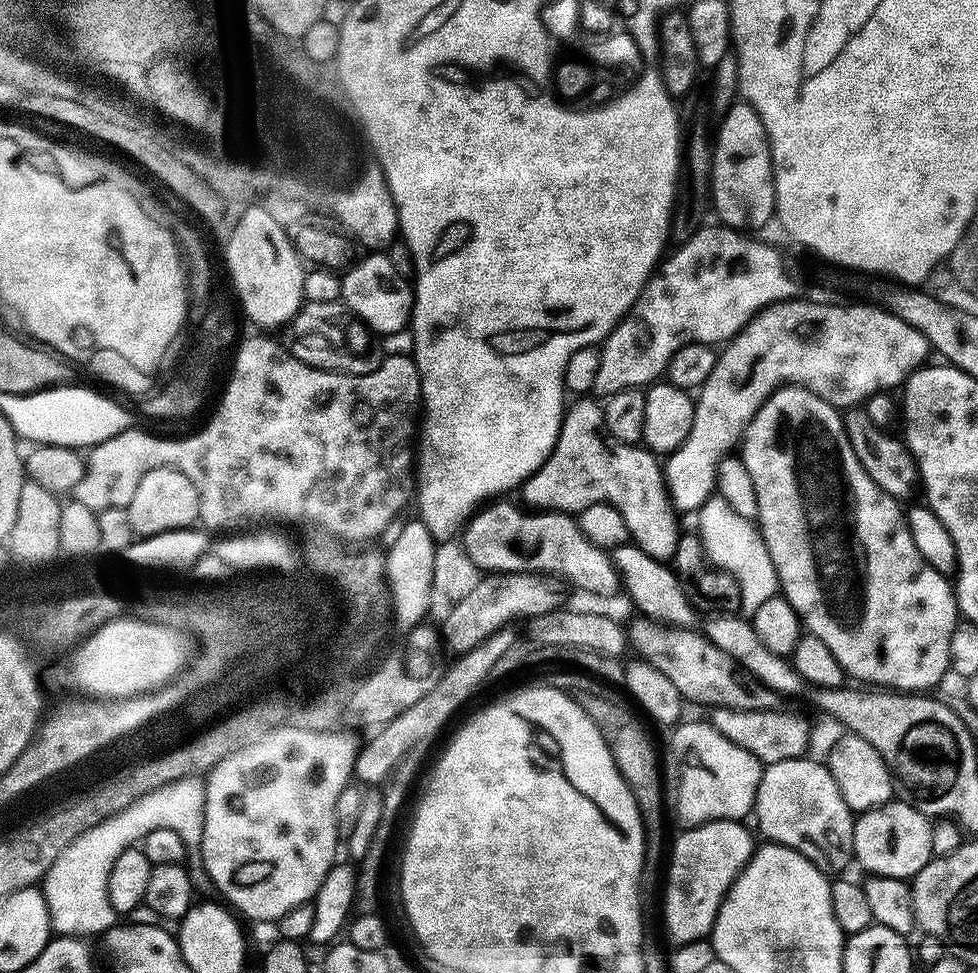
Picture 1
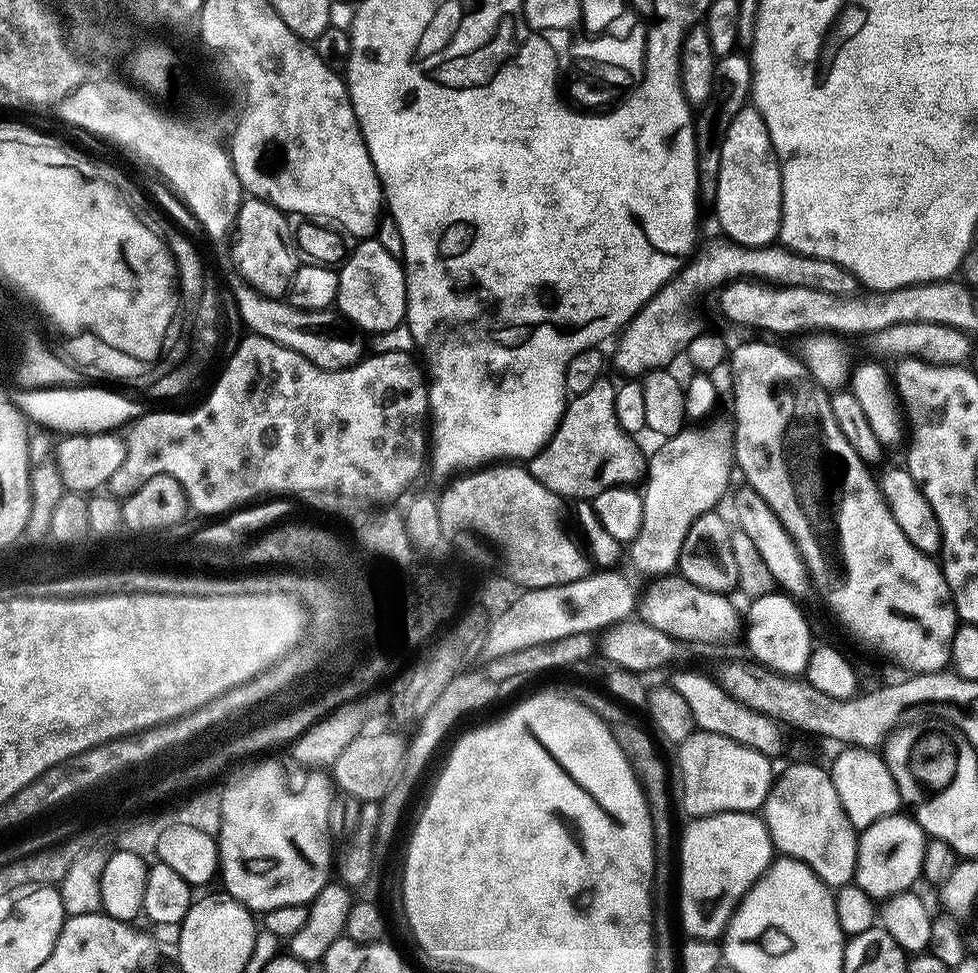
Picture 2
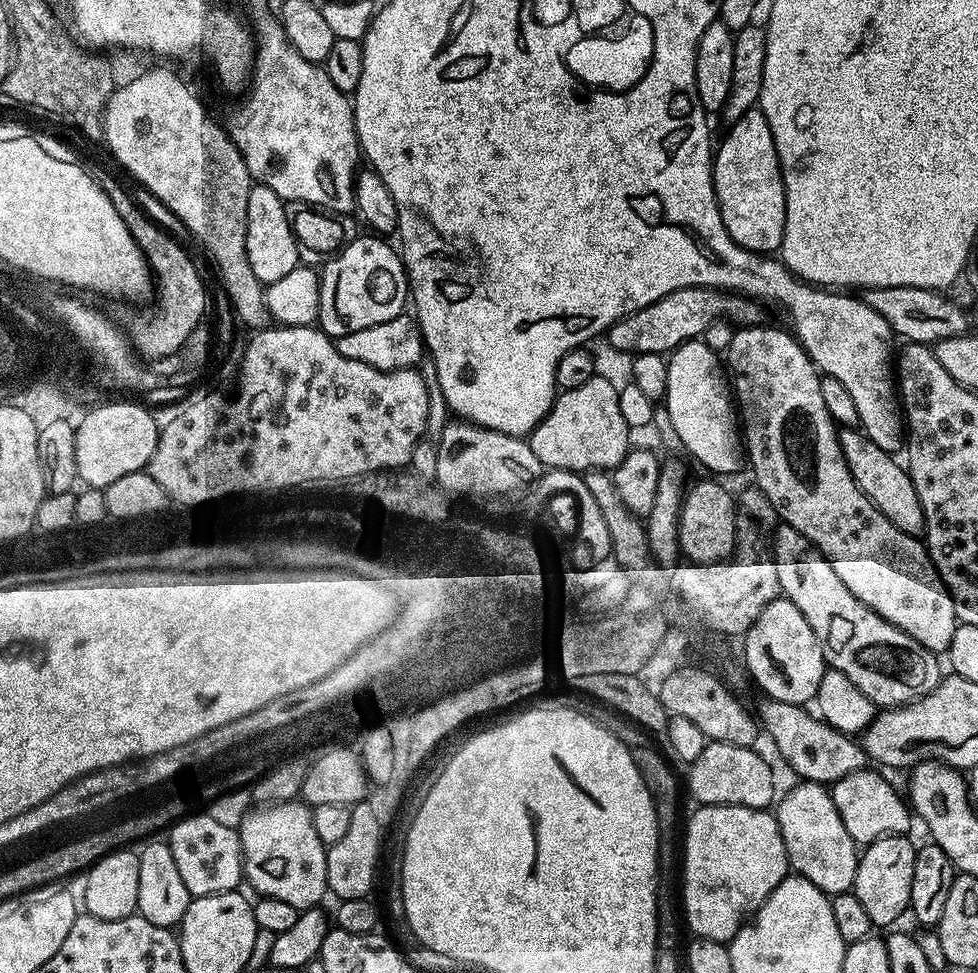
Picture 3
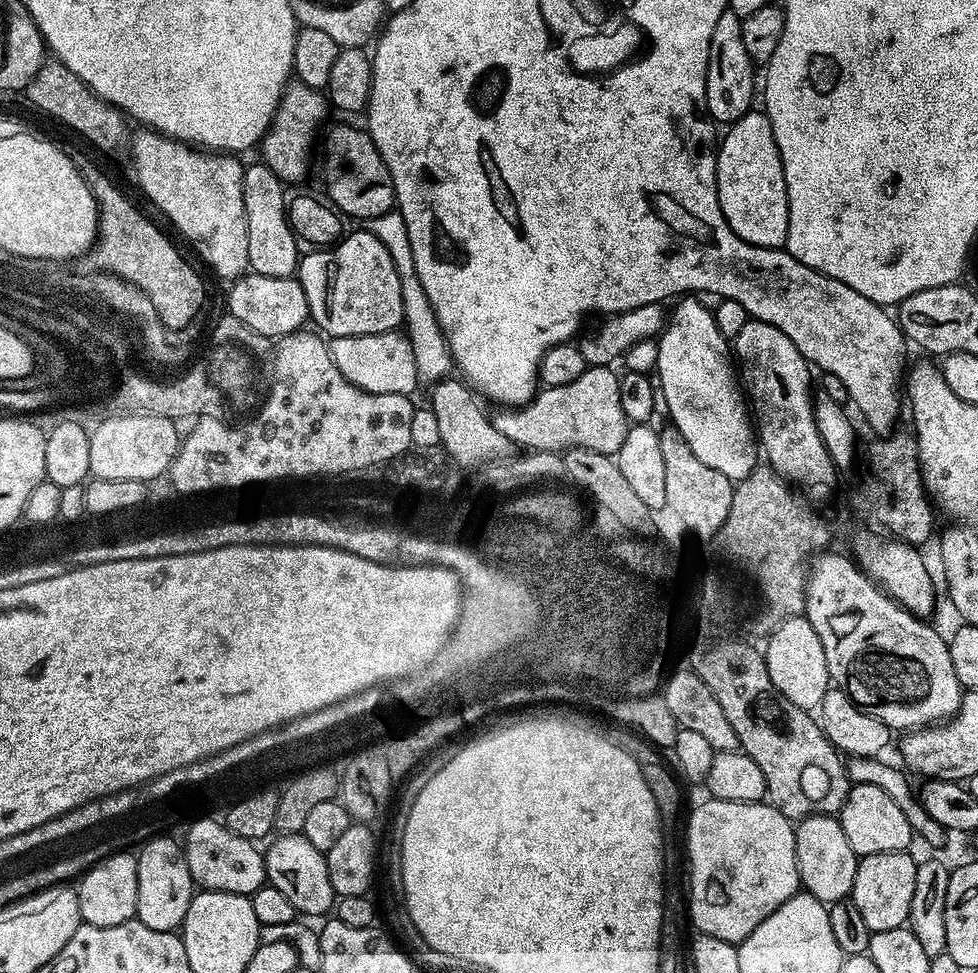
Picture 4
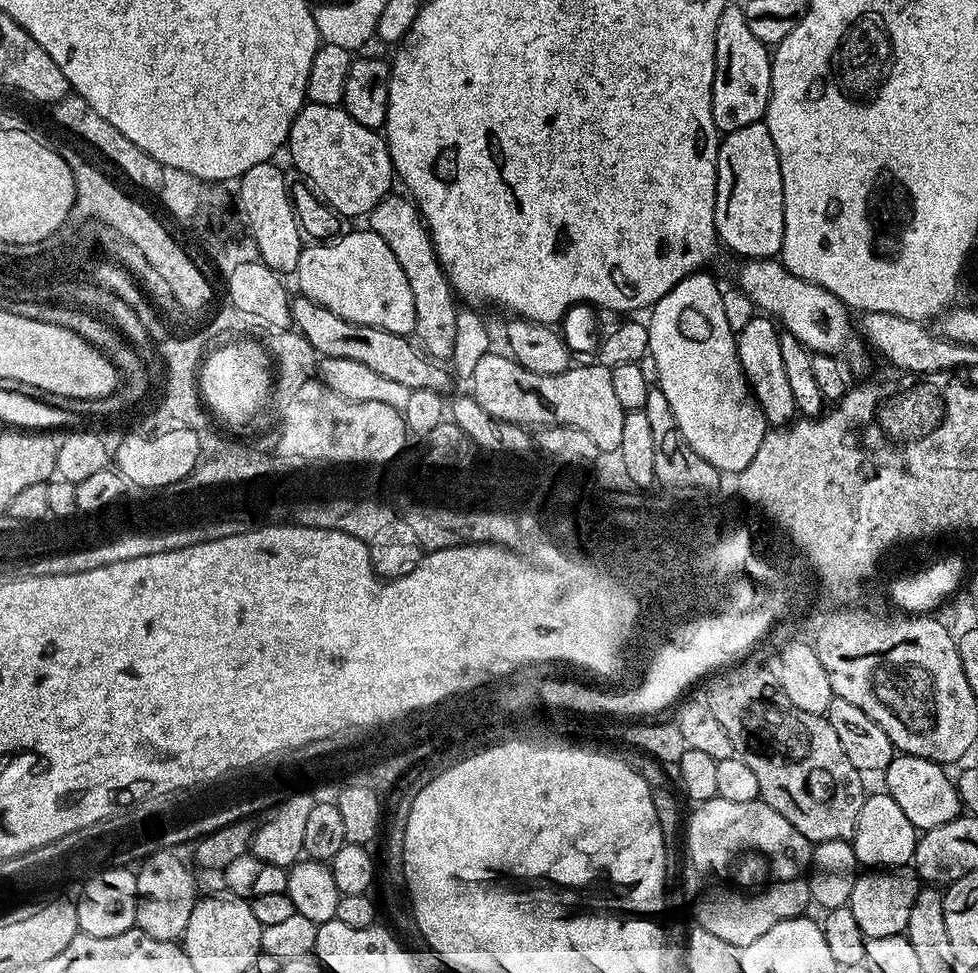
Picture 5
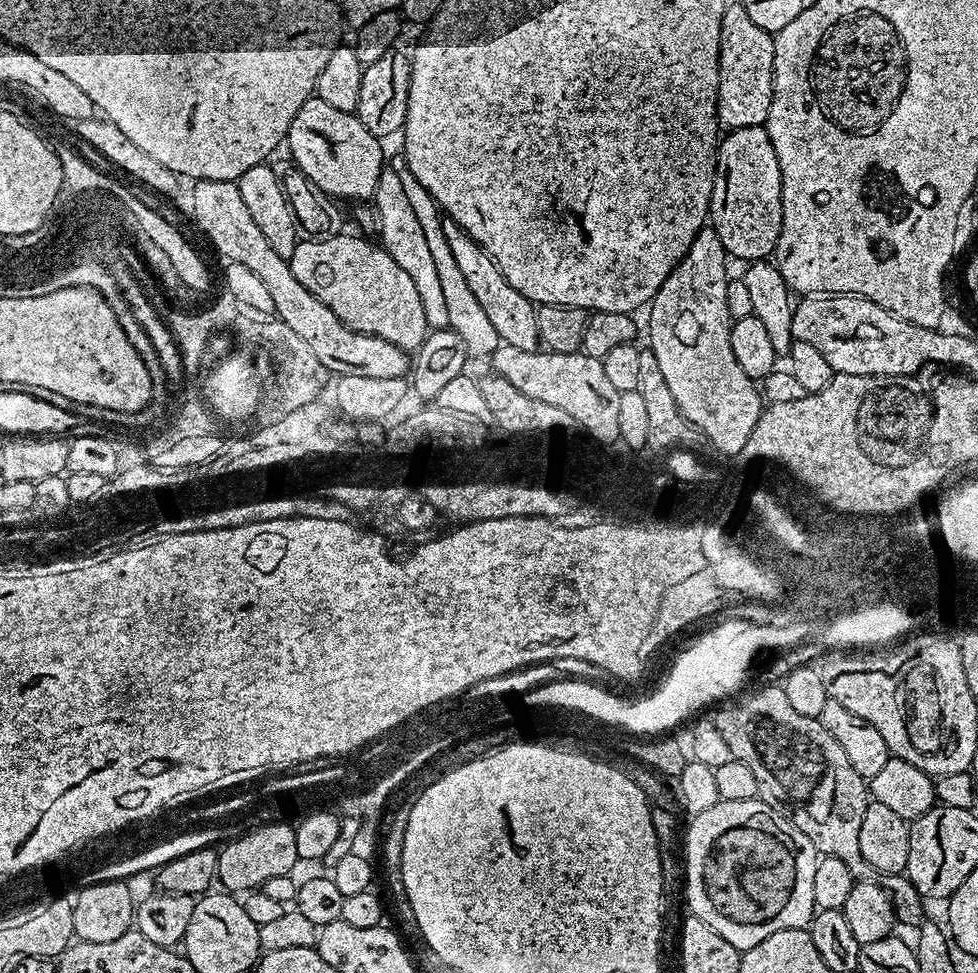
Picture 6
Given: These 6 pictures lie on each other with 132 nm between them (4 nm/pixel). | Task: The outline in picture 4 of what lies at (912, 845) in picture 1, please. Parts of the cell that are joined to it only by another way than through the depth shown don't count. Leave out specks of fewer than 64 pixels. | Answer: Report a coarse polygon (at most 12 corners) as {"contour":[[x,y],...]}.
{"contour":[[917,857],[857,859],[850,899],[871,932],[907,925]]}

